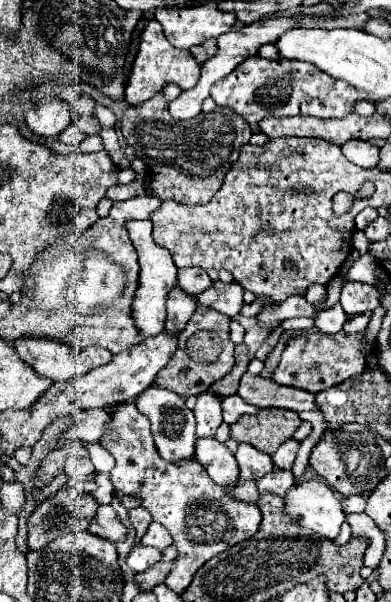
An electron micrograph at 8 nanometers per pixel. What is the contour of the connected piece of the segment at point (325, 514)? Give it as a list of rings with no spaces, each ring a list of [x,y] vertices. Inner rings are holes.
[[[301,480],[301,482],[297,482],[297,486],[293,486],[285,496],[285,512],[291,516],[293,522],[297,522],[303,528],[309,528],[309,530],[313,530],[313,532],[317,532],[329,540],[337,538],[339,528],[345,522],[345,512],[341,510],[339,496],[323,480]]]

